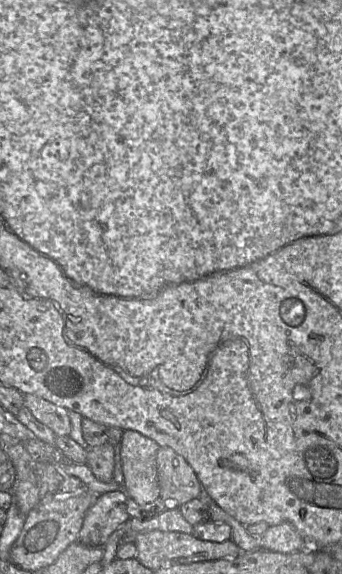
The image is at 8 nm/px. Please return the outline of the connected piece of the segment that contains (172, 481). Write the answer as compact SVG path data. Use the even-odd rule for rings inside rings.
M159 447L157 452L159 497L166 509L179 509L186 502L199 498L203 492L194 470L172 448Z

